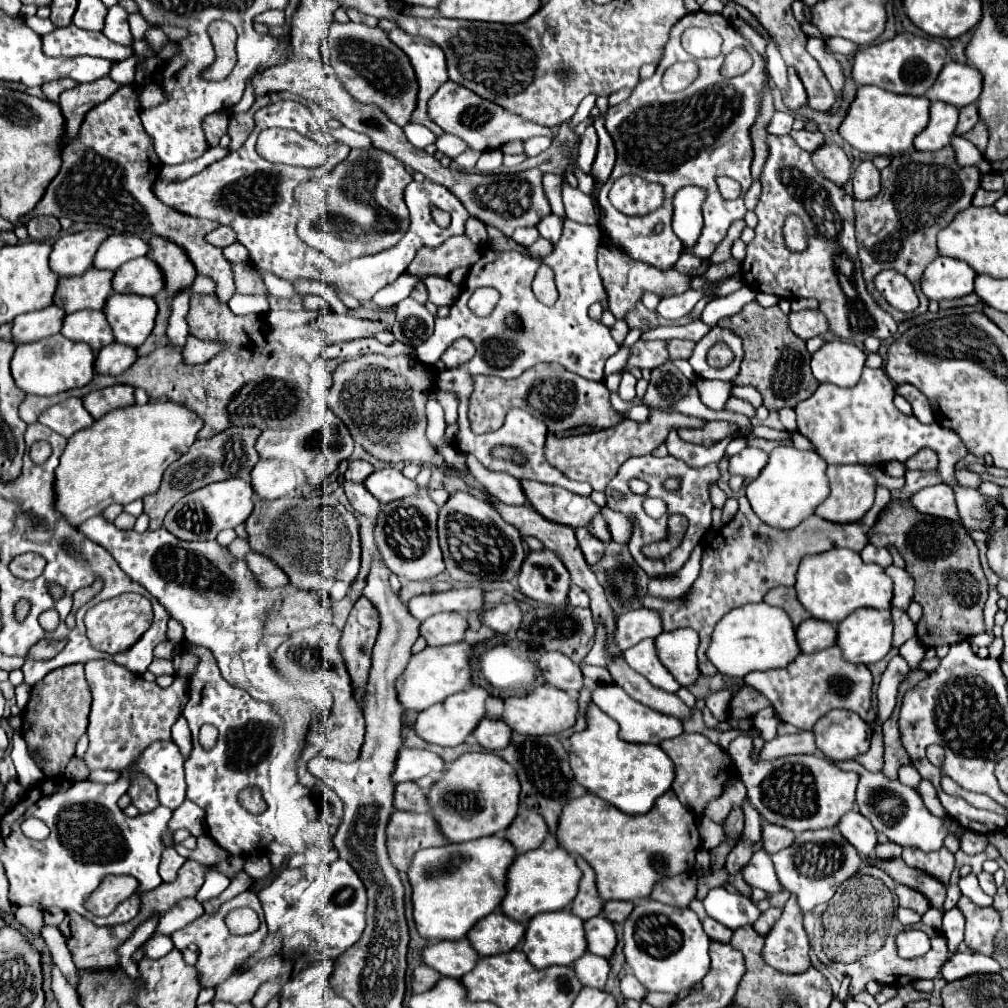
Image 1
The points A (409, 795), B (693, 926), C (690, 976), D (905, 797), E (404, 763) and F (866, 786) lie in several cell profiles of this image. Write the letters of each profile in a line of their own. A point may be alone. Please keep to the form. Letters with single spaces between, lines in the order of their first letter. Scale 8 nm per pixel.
A
B C
D F
E

